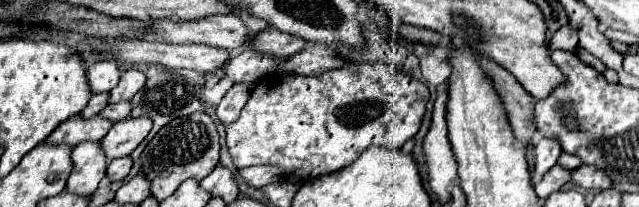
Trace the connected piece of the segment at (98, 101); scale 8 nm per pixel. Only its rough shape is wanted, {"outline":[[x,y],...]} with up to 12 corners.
{"outline":[[109,93],[93,95],[87,107],[79,113],[83,119],[97,115]]}

